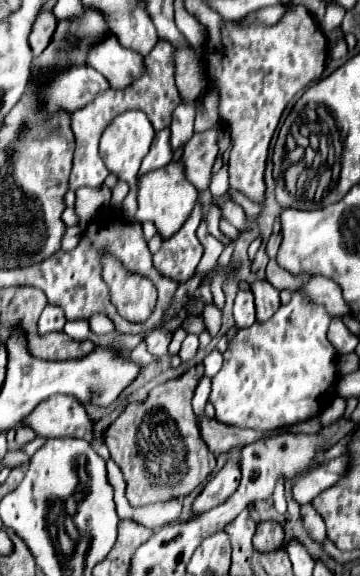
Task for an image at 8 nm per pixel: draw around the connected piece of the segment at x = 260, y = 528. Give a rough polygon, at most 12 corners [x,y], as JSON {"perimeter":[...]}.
{"perimeter":[[257,524],[253,546],[259,552],[277,550],[281,524]]}

